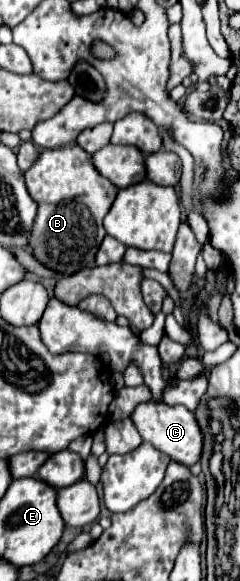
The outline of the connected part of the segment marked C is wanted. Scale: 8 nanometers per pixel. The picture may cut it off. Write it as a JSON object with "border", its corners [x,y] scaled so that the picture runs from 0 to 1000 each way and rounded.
{"border":[[[600,692],[575,695],[567,706],[542,716],[583,744],[583,750],[625,761],[658,778],[700,781],[725,795],[750,795],[767,802],[800,802],[833,792],[842,785],[842,768],[850,768],[850,750],[842,740],[817,726],[808,709],[792,709],[767,699],[700,699],[700,695],[650,695],[650,692]]]}

